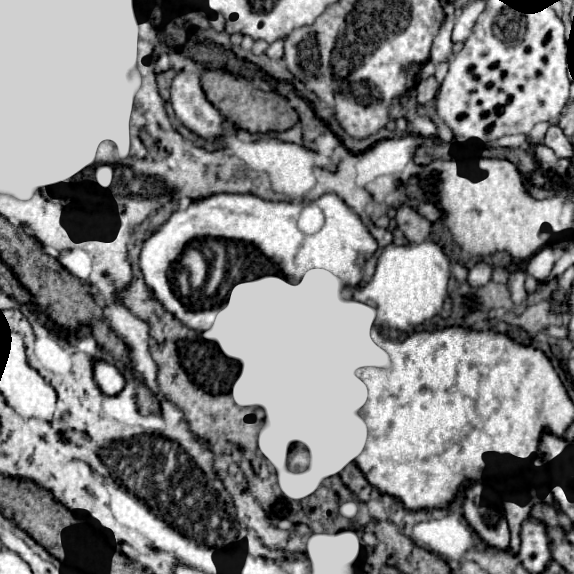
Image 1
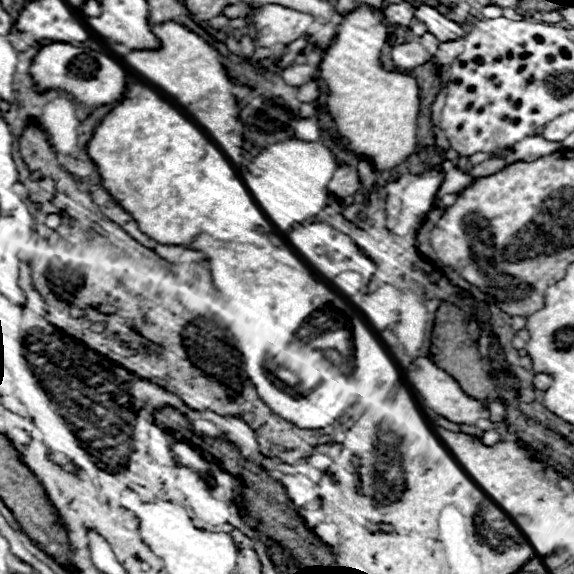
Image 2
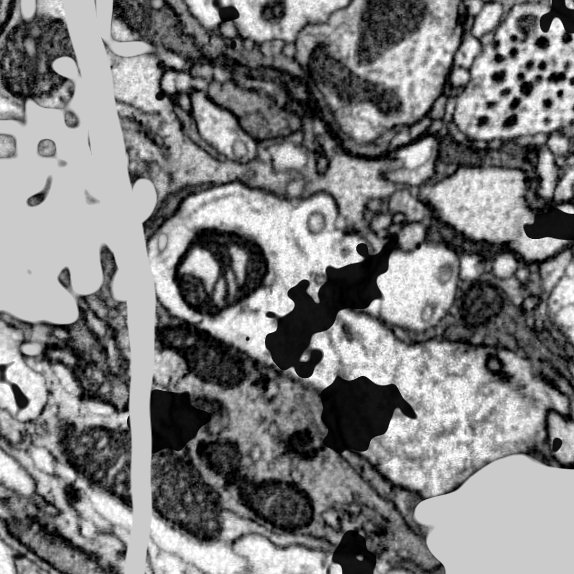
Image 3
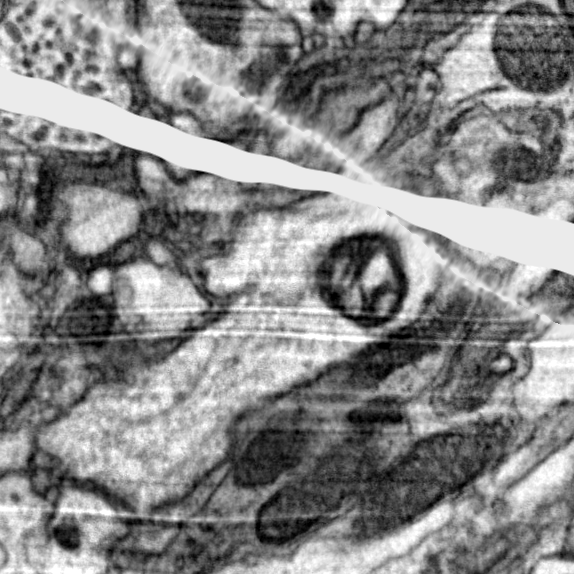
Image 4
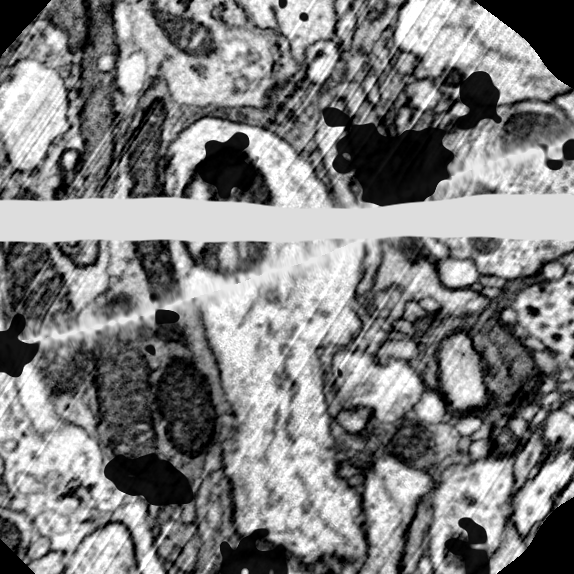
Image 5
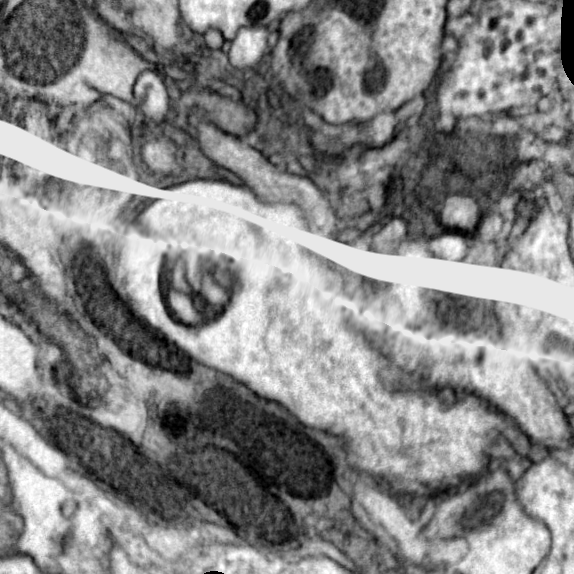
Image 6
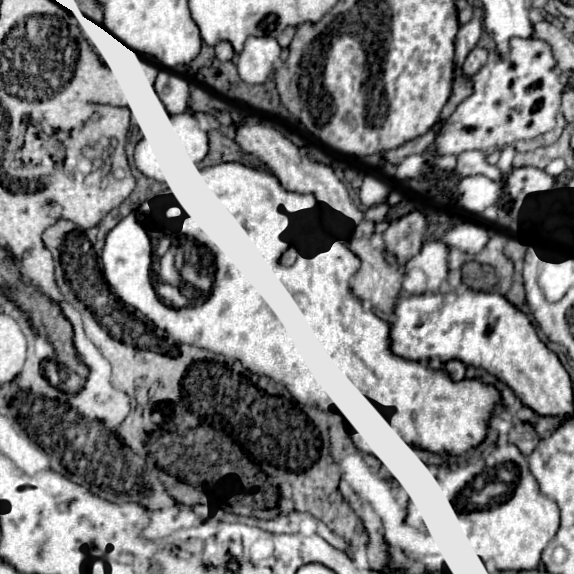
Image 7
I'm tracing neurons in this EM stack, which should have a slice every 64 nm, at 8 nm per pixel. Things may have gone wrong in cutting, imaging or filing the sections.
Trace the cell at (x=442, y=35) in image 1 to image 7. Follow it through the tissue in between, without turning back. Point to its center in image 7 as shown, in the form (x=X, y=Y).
(x=477, y=57)

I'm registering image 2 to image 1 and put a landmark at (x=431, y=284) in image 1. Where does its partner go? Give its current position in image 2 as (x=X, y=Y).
(x=292, y=157)

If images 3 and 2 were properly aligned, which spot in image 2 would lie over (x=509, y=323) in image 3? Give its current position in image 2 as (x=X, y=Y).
(x=253, y=90)

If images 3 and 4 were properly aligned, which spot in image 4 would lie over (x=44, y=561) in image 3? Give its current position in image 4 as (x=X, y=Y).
(x=501, y=568)

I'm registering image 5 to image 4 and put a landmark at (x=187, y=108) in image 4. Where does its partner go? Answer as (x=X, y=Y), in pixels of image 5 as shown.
(x=475, y=258)

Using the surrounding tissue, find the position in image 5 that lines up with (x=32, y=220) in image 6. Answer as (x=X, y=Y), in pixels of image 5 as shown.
(x=148, y=35)

